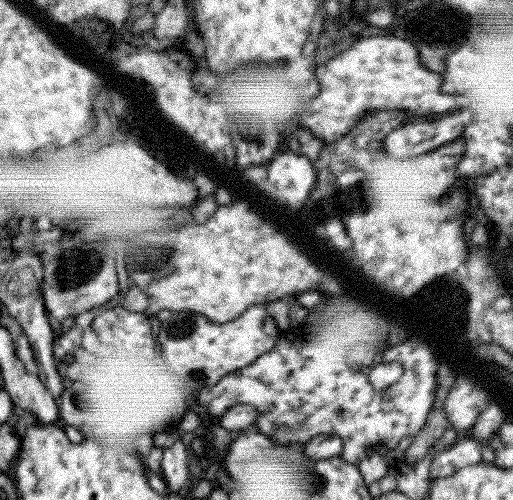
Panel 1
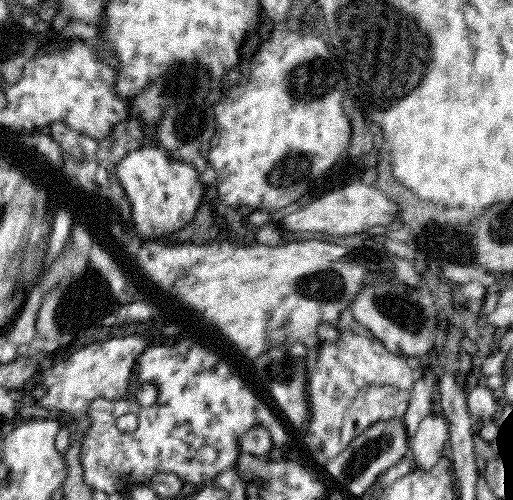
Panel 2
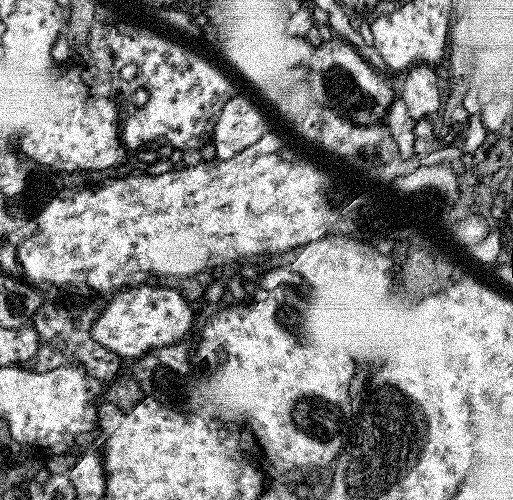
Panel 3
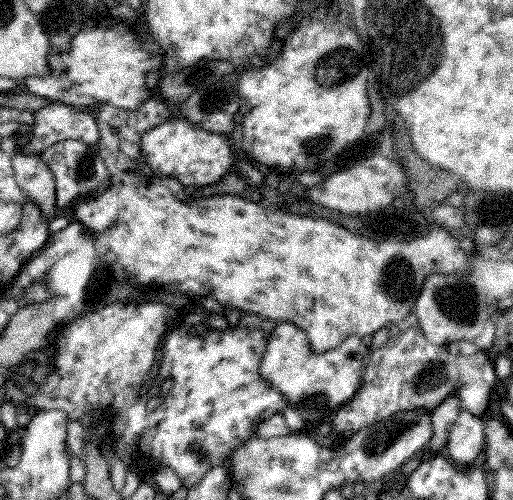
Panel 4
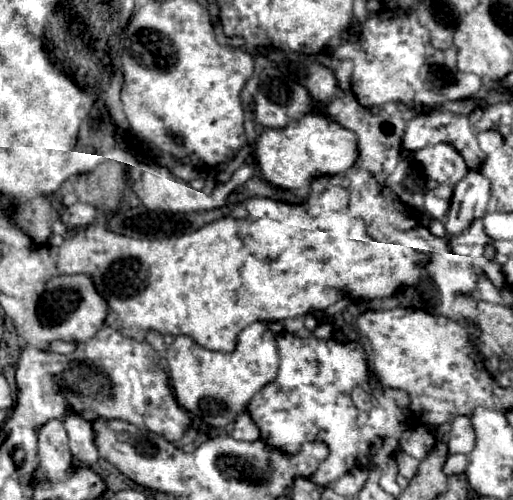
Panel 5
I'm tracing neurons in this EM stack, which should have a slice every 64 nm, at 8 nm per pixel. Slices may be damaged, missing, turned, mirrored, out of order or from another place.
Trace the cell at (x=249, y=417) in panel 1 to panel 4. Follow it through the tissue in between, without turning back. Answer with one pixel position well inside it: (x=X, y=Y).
(x=271, y=427)

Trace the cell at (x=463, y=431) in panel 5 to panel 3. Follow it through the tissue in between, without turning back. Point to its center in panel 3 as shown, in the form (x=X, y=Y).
(x=60, y=52)

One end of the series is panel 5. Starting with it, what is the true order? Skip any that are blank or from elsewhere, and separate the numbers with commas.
5, 4, 3, 2, 1

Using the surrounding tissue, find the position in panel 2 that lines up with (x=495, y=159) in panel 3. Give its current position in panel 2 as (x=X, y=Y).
(x=480, y=363)

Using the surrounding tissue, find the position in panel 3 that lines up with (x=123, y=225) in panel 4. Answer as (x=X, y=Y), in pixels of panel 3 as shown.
(x=64, y=245)

